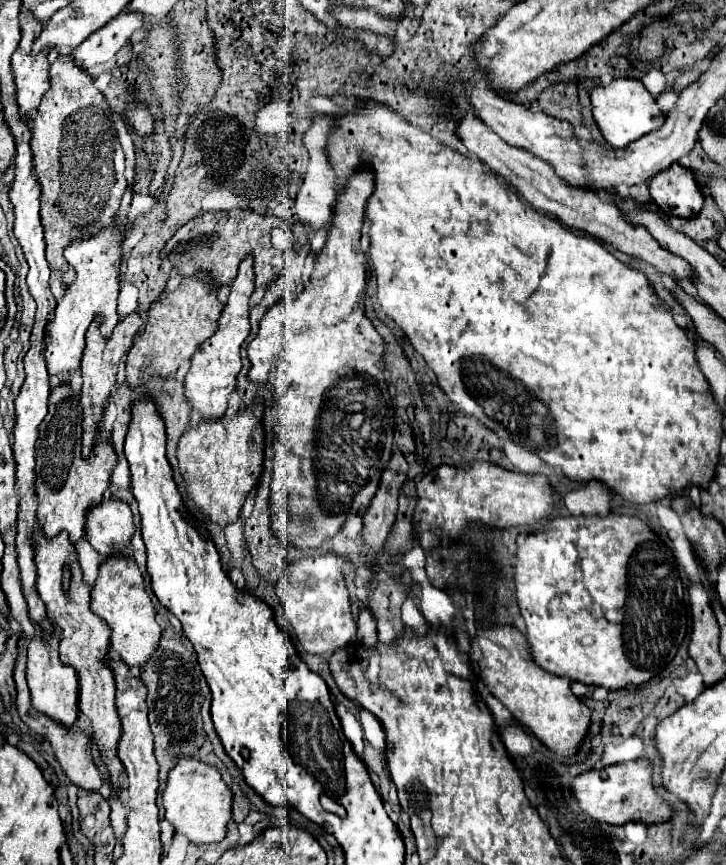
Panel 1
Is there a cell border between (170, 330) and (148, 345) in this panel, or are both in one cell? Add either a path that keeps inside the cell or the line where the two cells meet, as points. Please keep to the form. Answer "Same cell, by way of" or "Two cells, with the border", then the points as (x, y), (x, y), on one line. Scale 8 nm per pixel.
Same cell, by way of (164, 344)

